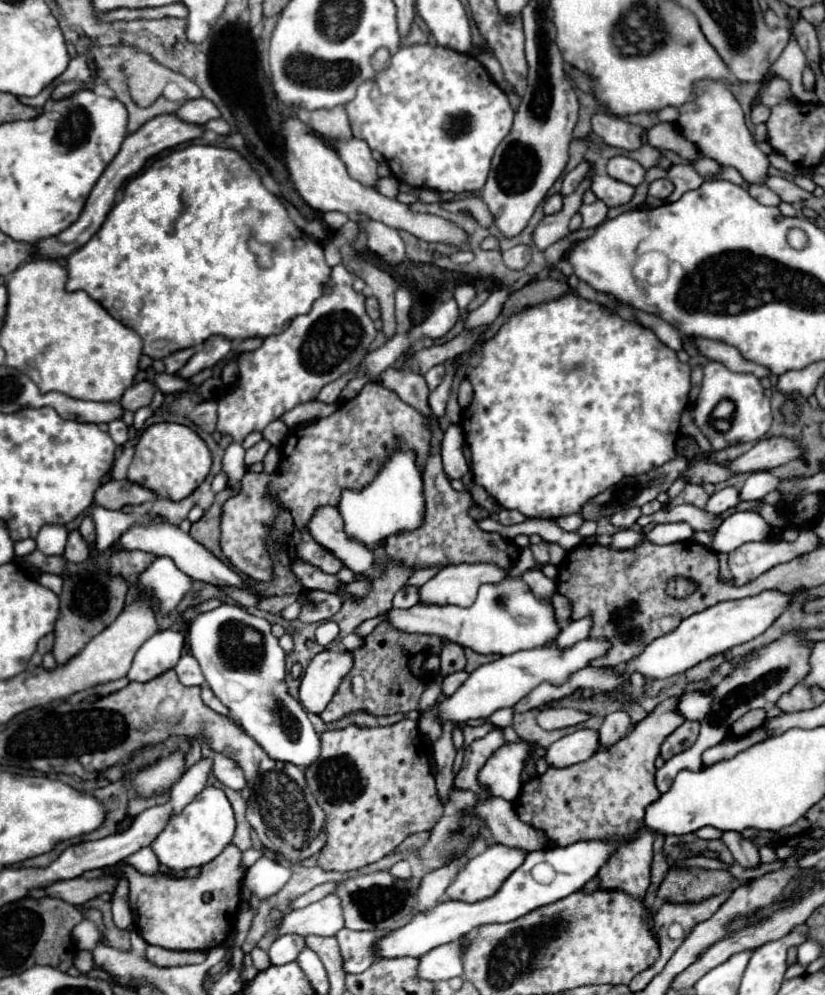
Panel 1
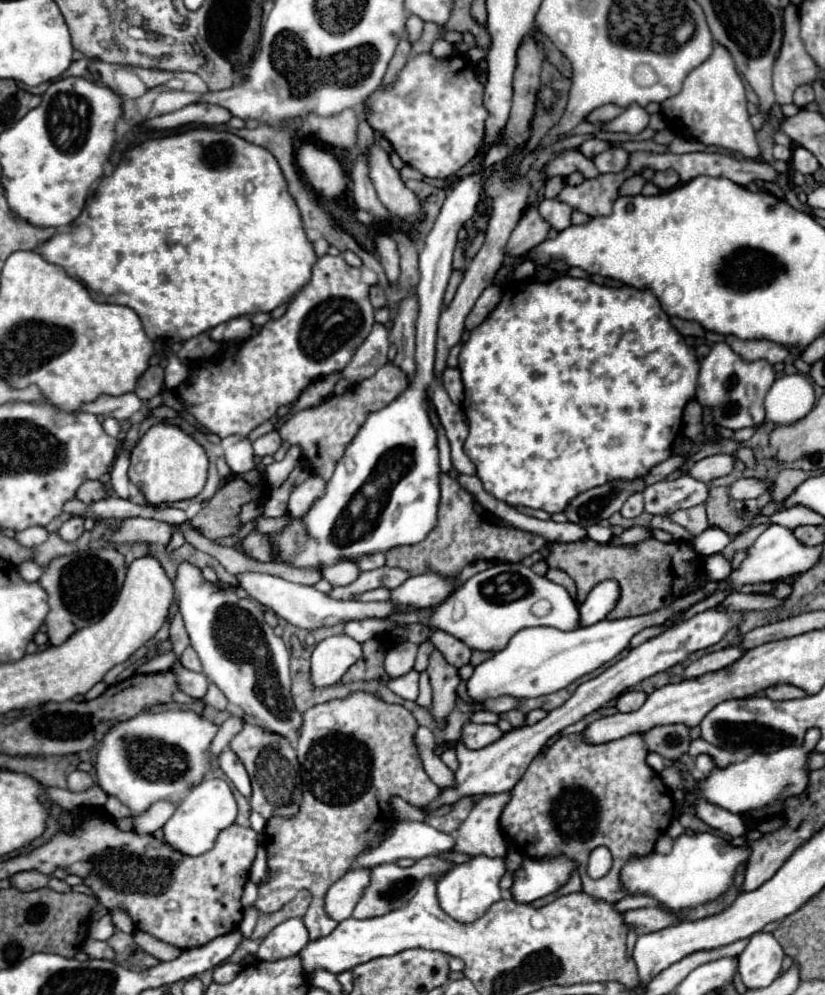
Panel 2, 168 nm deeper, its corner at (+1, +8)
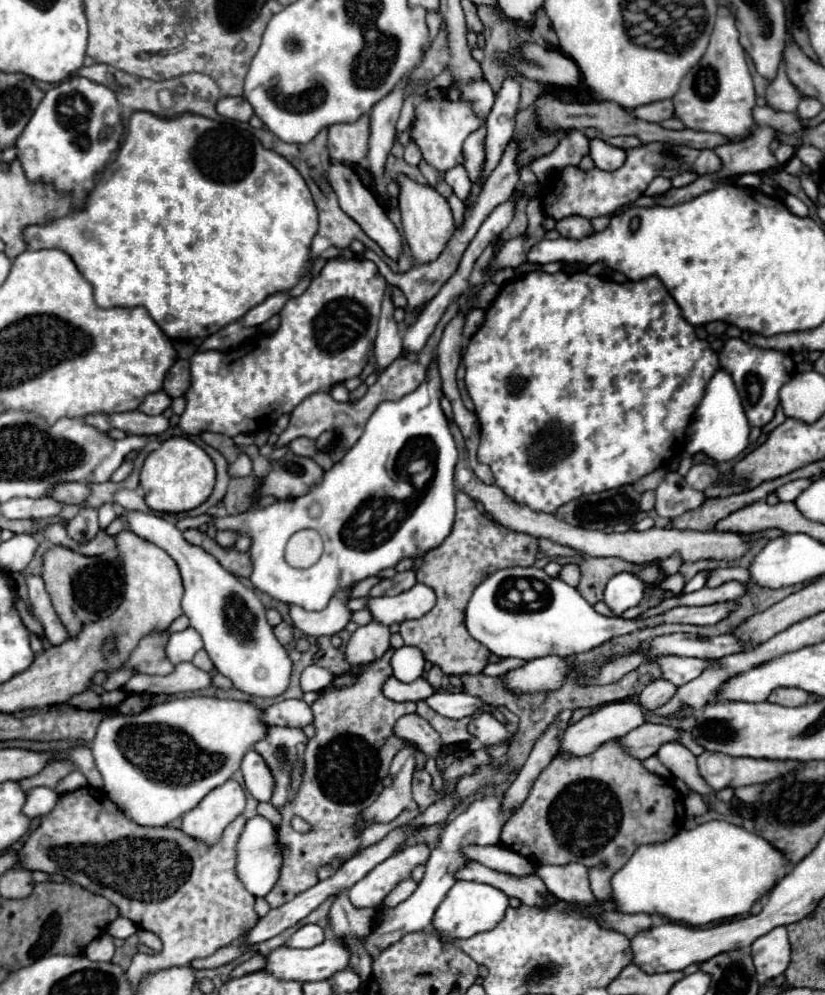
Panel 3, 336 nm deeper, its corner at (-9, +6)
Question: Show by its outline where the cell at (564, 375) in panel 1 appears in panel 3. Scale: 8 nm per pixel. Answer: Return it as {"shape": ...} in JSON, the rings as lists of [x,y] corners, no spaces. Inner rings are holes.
{"shape":[[[531,271],[525,277],[509,281],[501,287],[497,299],[487,311],[485,323],[471,337],[463,355],[463,363],[467,367],[465,385],[475,403],[475,413],[481,423],[481,443],[477,449],[477,459],[491,467],[495,485],[505,491],[509,499],[513,499],[521,507],[529,507],[531,511],[543,513],[555,513],[561,505],[587,493],[601,493],[607,489],[631,485],[661,467],[673,455],[675,443],[685,437],[689,419],[693,417],[697,403],[701,403],[701,395],[705,395],[709,379],[713,379],[719,369],[717,353],[709,347],[707,341],[697,339],[693,325],[683,319],[679,305],[657,277],[649,277],[635,283],[613,283],[587,273],[549,275],[541,271]]]}

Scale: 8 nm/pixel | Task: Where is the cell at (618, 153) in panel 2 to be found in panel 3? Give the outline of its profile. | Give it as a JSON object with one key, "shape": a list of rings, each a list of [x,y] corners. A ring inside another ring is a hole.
{"shape":[[[593,139],[591,141],[591,159],[595,161],[597,169],[615,171],[625,163],[627,153],[623,149],[607,145],[603,139]]]}

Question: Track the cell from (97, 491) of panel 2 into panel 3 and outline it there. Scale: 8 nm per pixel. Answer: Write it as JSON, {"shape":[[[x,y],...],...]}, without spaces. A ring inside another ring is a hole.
{"shape":[[[63,483],[63,485],[57,485],[49,495],[69,505],[81,505],[91,495],[91,489],[87,483]]]}

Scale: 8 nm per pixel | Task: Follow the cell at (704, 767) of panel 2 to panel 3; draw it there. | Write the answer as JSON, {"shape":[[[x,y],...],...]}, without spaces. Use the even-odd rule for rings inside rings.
{"shape":[[[705,751],[699,755],[699,771],[703,779],[715,789],[741,787],[753,783],[769,783],[785,771],[797,771],[799,761],[769,761],[751,757],[731,757],[725,753]]]}

